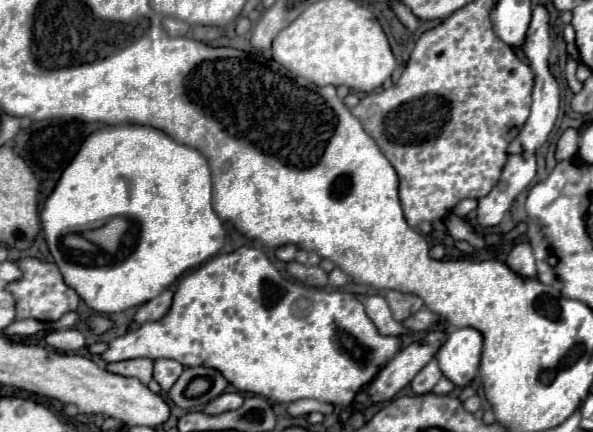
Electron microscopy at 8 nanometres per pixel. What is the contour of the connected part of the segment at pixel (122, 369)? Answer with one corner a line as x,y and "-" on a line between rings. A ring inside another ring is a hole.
129,359
119,363
107,363
107,369
117,375
135,377
147,385
153,379
153,363
153,359

